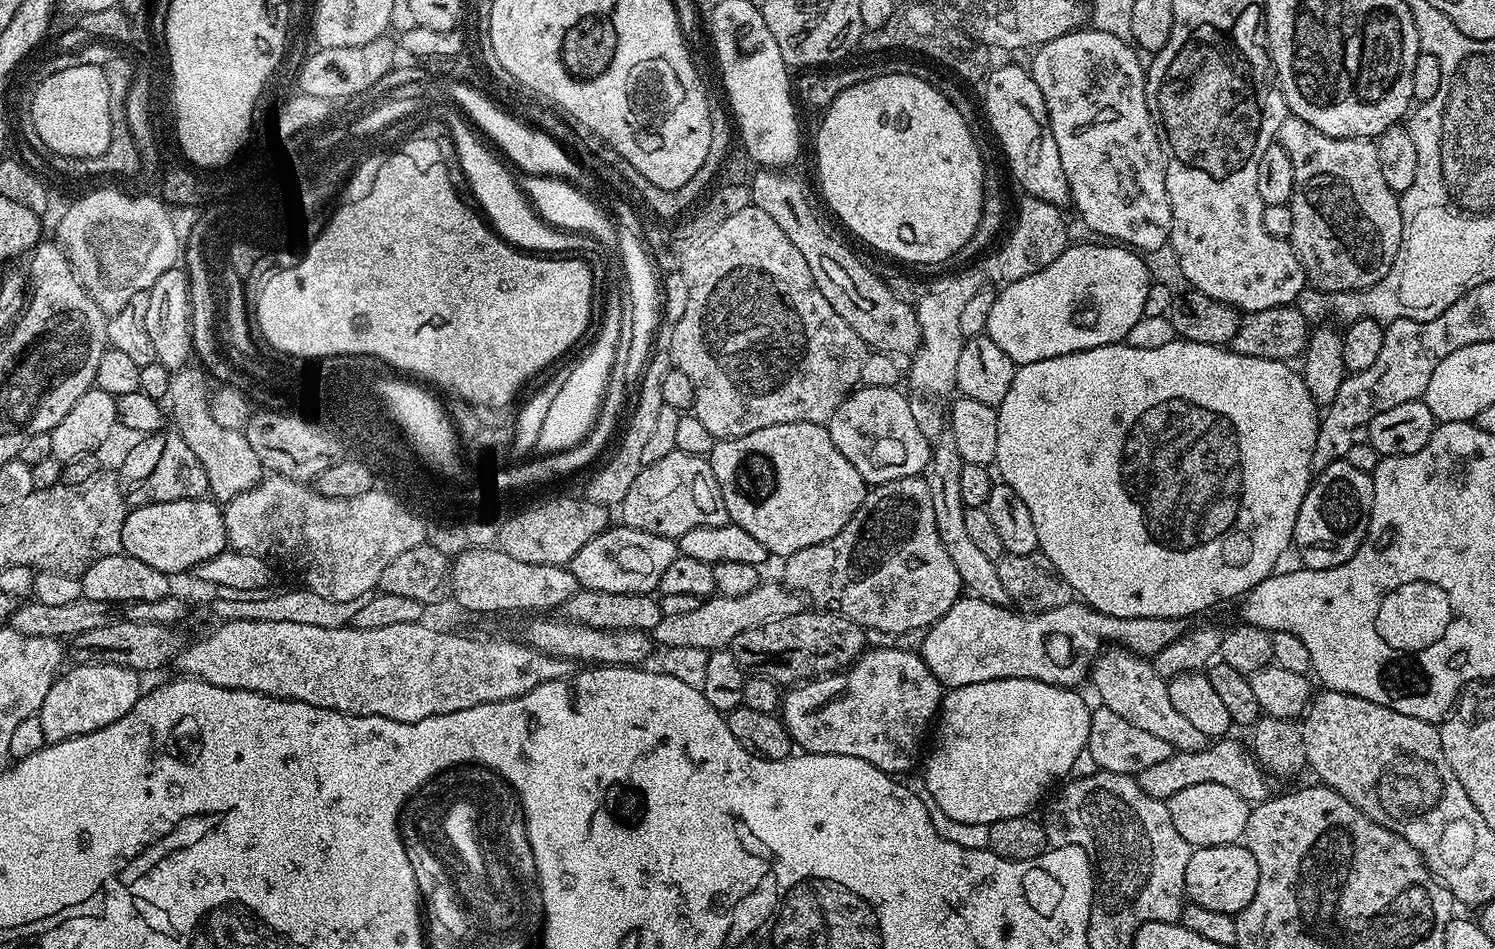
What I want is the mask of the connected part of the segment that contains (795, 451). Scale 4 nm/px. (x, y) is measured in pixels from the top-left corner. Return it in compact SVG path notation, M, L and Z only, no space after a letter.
M782 422L776 426L766 426L760 430L742 434L741 436L720 438L713 444L716 445L712 448L710 475L718 489L718 495L724 509L728 511L729 521L737 524L746 534L750 534L750 538L758 541L764 548L765 553L772 555L773 552L776 558L789 556L806 546L814 546L815 544L821 544L830 538L834 538L834 534L841 532L846 526L846 522L850 522L853 514L860 509L860 503L864 501L866 491L865 480L858 474L858 470L854 470L854 466L850 466L850 462L846 462L844 455L834 446L834 442L830 438L830 434L824 424L815 424L814 422Z

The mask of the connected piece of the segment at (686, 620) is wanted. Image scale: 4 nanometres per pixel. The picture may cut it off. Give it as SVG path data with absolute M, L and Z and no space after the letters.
M760 582L756 588L742 597L724 597L716 594L701 599L700 605L687 614L661 616L658 626L654 626L650 636L661 649L672 647L698 647L705 650L724 650L729 647L742 630L750 630L778 618L790 618L790 614L805 611L806 600L799 592L791 592L779 582Z

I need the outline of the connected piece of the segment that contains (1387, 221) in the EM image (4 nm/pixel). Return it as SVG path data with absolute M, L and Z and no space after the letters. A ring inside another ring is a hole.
M1291 114L1282 122L1276 140L1293 166L1290 243L1304 267L1307 283L1324 294L1347 294L1362 292L1386 278L1386 274L1390 274L1390 266L1394 266L1394 258L1402 242L1404 223L1397 193L1392 192L1390 186L1386 186L1386 178L1382 178L1382 166L1378 166L1375 143L1368 138L1355 140L1327 136Z

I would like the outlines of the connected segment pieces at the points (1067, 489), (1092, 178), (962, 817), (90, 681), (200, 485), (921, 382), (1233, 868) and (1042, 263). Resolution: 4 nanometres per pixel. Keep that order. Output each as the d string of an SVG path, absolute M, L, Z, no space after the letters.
M1175 338L1167 342L1166 346L1155 347L1154 349L1135 349L1134 346L1121 342L1118 344L1107 344L1091 348L1085 352L1071 352L1058 358L1046 358L1042 362L1030 362L1019 365L1013 374L1013 381L1010 390L1007 391L1005 400L999 404L996 417L998 418L998 450L994 461L995 471L1000 471L999 479L1012 487L1014 494L1026 502L1030 510L1030 518L1034 522L1034 531L1038 533L1039 551L1054 564L1058 574L1062 576L1072 587L1073 593L1089 608L1098 610L1102 614L1110 614L1114 618L1189 618L1195 612L1204 612L1223 600L1243 598L1248 591L1258 582L1262 582L1267 576L1275 573L1275 562L1278 561L1278 554L1286 551L1293 543L1294 522L1298 518L1298 510L1302 506L1302 498L1306 498L1308 486L1314 479L1312 470L1312 455L1314 454L1314 438L1318 427L1318 405L1310 398L1310 390L1306 390L1303 375L1296 372L1285 361L1263 360L1262 358L1243 357L1229 350L1227 347L1218 344L1199 344L1189 340Z
M1084 26L1075 32L1062 34L1062 38L1054 38L1050 42L1039 45L1031 56L1030 71L1034 82L1038 82L1038 90L1042 90L1042 98L1046 102L1054 142L1058 142L1058 158L1062 158L1062 170L1066 170L1066 182L1072 191L1071 207L1076 208L1077 214L1084 219L1084 224L1090 231L1100 235L1097 237L1107 238L1109 241L1119 242L1124 246L1131 246L1144 254L1150 250L1165 247L1172 234L1172 215L1170 214L1170 198L1166 194L1164 150L1160 147L1160 133L1152 120L1152 112L1148 109L1146 68L1145 65L1140 65L1139 58L1141 59L1141 57L1138 55L1137 49L1128 40L1118 38L1114 34L1106 34L1091 26Z
M1026 678L991 680L947 689L940 701L936 741L929 752L927 749L923 761L927 799L938 802L940 809L958 822L989 825L1002 818L1029 815L1040 795L1059 776L1067 777L1067 772L1085 751L1092 708L1076 692L1079 691Z
M80 662L77 665L77 668L70 669L68 673L65 671L63 674L57 675L55 682L50 686L50 690L39 701L38 719L42 726L45 741L72 740L76 736L85 736L91 732L97 732L99 728L116 724L118 718L122 718L127 712L131 712L135 704L140 701L142 695L141 677L131 668L123 668L117 664L89 664L87 662Z
M161 430L141 435L137 440L140 441L125 454L118 471L118 479L126 489L129 505L198 500L208 492L206 470L202 470L198 458L194 458L194 452L186 446L179 432Z
M974 272L946 276L931 283L932 294L915 307L920 328L920 346L910 363L910 382L915 390L932 398L942 398L955 389L955 370L965 337L958 324L962 309L983 287L984 280Z
M1243 843L1197 848L1190 854L1190 862L1186 862L1185 897L1193 904L1206 906L1206 910L1238 914L1250 906L1254 890L1258 890L1258 864Z
M1030 195L1023 199L1016 212L1016 225L996 256L996 272L1004 284L1013 284L1022 278L1030 278L1030 274L1038 274L1038 270L1050 266L1050 262L1061 256L1070 244L1068 228L1064 225L1065 213L1061 209Z

